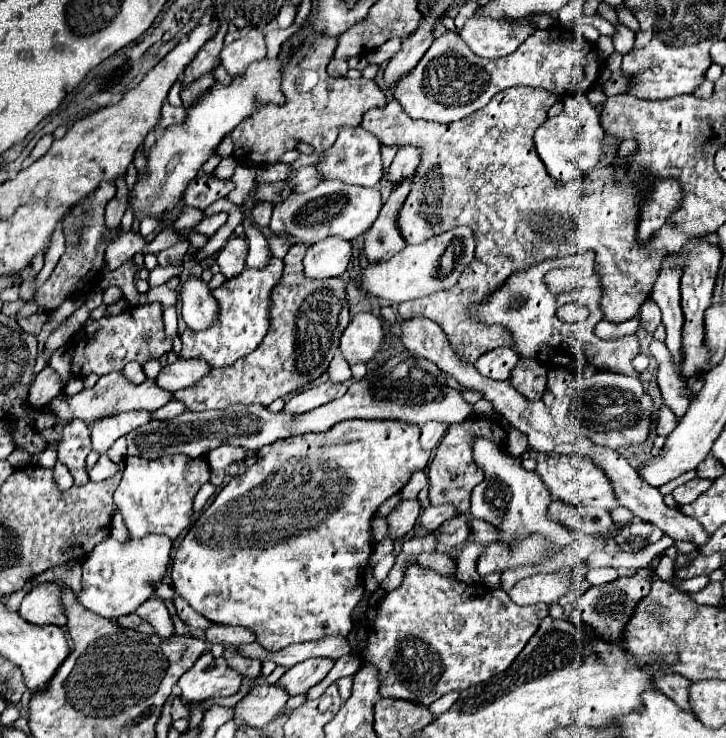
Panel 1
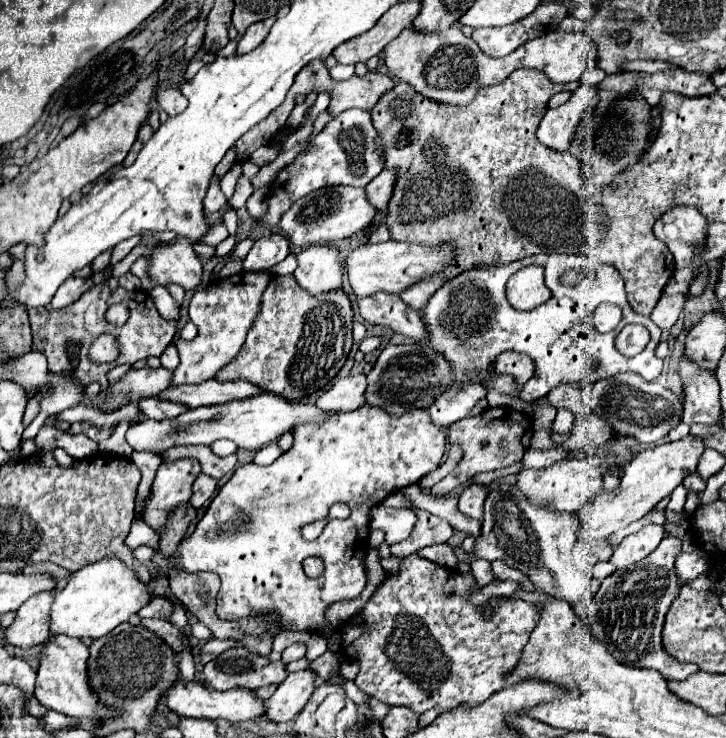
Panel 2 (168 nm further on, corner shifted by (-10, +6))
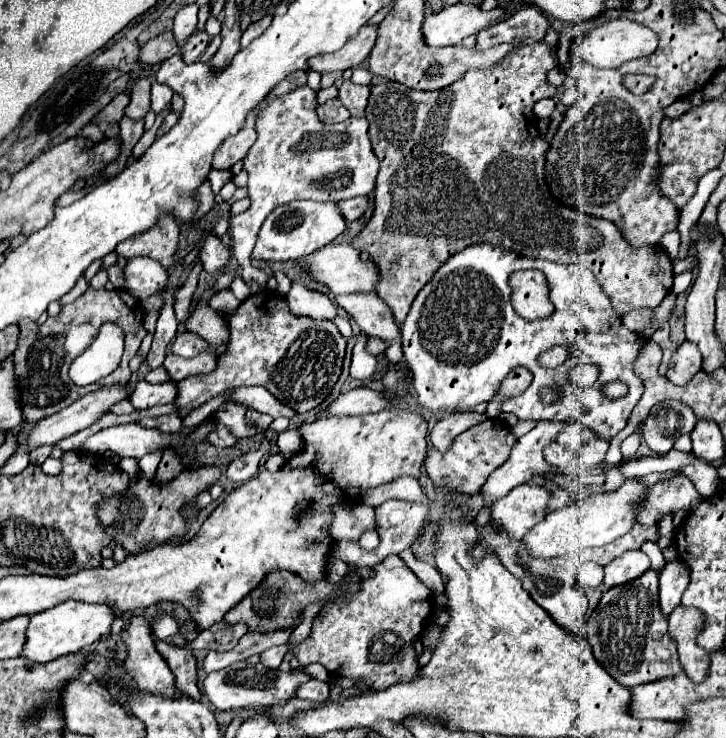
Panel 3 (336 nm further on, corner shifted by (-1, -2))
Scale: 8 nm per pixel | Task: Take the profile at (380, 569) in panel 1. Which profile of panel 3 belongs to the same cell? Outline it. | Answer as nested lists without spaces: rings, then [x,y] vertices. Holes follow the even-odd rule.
[[[375,531],[365,532],[359,539],[361,548],[367,551],[374,550],[379,544],[379,536]]]

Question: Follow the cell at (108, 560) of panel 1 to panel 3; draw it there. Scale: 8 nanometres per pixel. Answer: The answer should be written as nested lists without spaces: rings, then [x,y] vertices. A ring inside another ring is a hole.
[[[69,600],[67,604],[59,604],[55,608],[49,608],[47,612],[39,612],[29,618],[29,626],[25,634],[27,642],[23,646],[21,656],[33,664],[45,664],[59,656],[75,654],[81,648],[107,638],[113,620],[115,620],[115,614],[105,604],[77,604]]]

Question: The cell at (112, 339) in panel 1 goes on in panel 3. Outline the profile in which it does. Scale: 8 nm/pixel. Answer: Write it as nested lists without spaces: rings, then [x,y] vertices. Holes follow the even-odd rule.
[[[87,288],[79,300],[63,306],[55,318],[47,318],[41,326],[37,326],[35,322],[23,322],[23,320],[17,326],[19,326],[19,338],[17,338],[17,350],[13,352],[13,364],[15,364],[17,388],[21,390],[19,404],[21,404],[25,422],[35,422],[35,420],[41,420],[43,416],[51,416],[59,412],[61,408],[67,408],[75,400],[83,398],[85,394],[95,392],[95,388],[125,386],[131,378],[129,360],[135,356],[143,336],[147,334],[147,330],[143,328],[143,306],[139,300],[135,300],[125,290],[95,290],[95,288]],[[103,322],[115,322],[123,328],[125,332],[123,360],[119,368],[103,382],[95,382],[91,386],[79,388],[77,384],[71,384],[71,378],[67,374],[69,364],[71,360],[75,360],[75,356],[85,352],[87,340],[95,336],[95,332],[99,330]]]

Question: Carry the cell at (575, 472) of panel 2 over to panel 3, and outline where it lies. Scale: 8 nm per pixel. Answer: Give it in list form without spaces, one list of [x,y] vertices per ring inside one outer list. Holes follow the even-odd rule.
[[[521,484],[493,504],[491,522],[499,532],[507,532],[511,540],[521,540],[535,524],[539,524],[539,520],[545,518],[549,496],[551,492],[543,486]]]

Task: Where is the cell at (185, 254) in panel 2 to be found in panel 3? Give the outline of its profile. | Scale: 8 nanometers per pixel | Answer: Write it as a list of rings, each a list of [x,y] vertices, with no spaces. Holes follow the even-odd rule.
[[[163,214],[155,228],[149,228],[147,232],[141,232],[141,234],[121,242],[115,248],[115,252],[125,258],[151,256],[153,260],[159,260],[169,270],[175,264],[177,240],[179,240],[179,228],[177,228],[175,220],[169,214],[167,216]]]

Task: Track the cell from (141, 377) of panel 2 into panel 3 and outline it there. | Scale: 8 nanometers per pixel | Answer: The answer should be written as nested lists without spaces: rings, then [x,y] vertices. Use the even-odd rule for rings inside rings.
[[[131,386],[127,388],[99,388],[93,394],[83,396],[75,404],[63,408],[61,412],[47,416],[39,420],[33,430],[27,436],[25,448],[27,452],[45,446],[45,444],[57,444],[61,438],[67,438],[87,426],[91,426],[95,420],[99,420],[103,414],[107,414],[107,408],[111,404],[117,404],[123,398],[129,398]]]

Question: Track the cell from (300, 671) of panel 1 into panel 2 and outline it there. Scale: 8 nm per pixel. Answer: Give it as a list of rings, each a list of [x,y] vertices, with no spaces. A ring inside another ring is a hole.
[[[310,668],[288,674],[286,680],[274,692],[274,696],[266,700],[268,718],[274,722],[292,720],[310,700],[314,692],[314,680],[316,680],[316,672]]]

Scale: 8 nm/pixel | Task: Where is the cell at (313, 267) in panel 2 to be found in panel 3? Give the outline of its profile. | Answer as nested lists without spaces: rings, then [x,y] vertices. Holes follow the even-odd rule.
[[[293,282],[291,292],[287,296],[289,296],[287,300],[289,310],[295,316],[307,316],[315,320],[333,320],[337,314],[333,302],[325,294],[313,292],[305,288],[301,282]]]

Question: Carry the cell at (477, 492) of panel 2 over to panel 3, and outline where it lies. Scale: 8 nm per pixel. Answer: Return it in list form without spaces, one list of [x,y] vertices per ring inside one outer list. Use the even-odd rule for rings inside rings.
[[[539,422],[529,434],[521,436],[521,438],[517,440],[517,444],[515,444],[515,448],[513,448],[509,460],[507,460],[501,468],[497,468],[497,470],[489,476],[489,480],[485,482],[485,486],[481,488],[481,494],[485,496],[485,504],[491,506],[495,500],[499,500],[499,496],[505,496],[511,488],[515,488],[515,486],[519,486],[519,484],[525,484],[525,482],[529,482],[531,478],[541,476],[541,474],[553,470],[553,468],[543,460],[543,448],[545,448],[547,444],[555,442],[557,436],[567,428],[567,424],[577,424],[577,426],[579,426],[581,422]]]

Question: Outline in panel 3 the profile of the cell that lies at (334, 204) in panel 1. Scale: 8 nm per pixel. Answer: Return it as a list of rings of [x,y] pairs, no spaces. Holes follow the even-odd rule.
[[[297,200],[291,204],[277,206],[267,220],[263,222],[255,248],[251,252],[251,258],[255,260],[265,260],[265,262],[285,262],[285,260],[295,260],[299,256],[307,256],[329,242],[333,242],[343,230],[347,222],[337,210],[337,204],[323,204],[323,202],[313,202],[313,200]]]

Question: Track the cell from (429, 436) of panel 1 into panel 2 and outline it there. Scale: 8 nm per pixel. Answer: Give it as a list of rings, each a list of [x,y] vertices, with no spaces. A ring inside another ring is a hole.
[[[536,254],[498,268],[472,268],[450,280],[450,284],[444,284],[432,296],[432,300],[426,304],[422,312],[430,332],[428,346],[448,356],[448,362],[452,364],[452,372],[456,372],[456,380],[462,382],[460,392],[448,392],[448,396],[440,396],[440,400],[436,400],[432,408],[428,408],[432,422],[442,430],[448,430],[456,420],[466,418],[472,406],[486,396],[480,384],[472,384],[466,378],[466,370],[484,372],[488,364],[500,352],[506,350],[522,352],[530,356],[536,364],[536,374],[530,378],[530,382],[522,388],[520,394],[522,400],[526,402],[546,396],[560,382],[582,382],[584,386],[590,388],[596,380],[610,378],[620,372],[638,372],[646,380],[656,380],[662,372],[662,360],[654,356],[662,330],[650,320],[650,316],[640,316],[632,312],[626,300],[622,276],[618,274],[616,268],[602,262],[592,262],[586,256]],[[530,264],[540,264],[544,268],[546,286],[550,288],[552,298],[546,304],[540,304],[540,308],[534,308],[530,312],[520,312],[508,304],[504,290],[510,276]],[[566,268],[582,268],[586,272],[586,278],[578,286],[566,288],[558,282],[560,272]],[[602,302],[618,304],[622,308],[620,324],[608,334],[600,334],[592,322],[594,310]],[[626,324],[642,324],[648,328],[652,336],[648,346],[634,358],[626,358],[614,348],[614,338],[620,334],[620,330]]]

